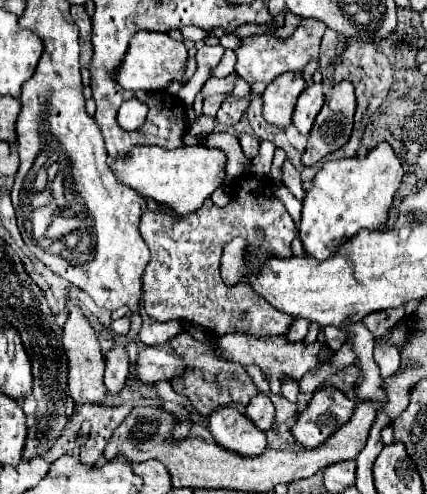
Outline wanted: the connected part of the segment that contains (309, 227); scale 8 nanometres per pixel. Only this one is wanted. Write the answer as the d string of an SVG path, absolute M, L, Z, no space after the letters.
M380 142L364 158L340 158L326 162L314 176L314 188L302 200L300 238L304 250L316 260L332 258L340 244L348 242L358 230L384 230L394 194L402 182L404 168L388 142Z

